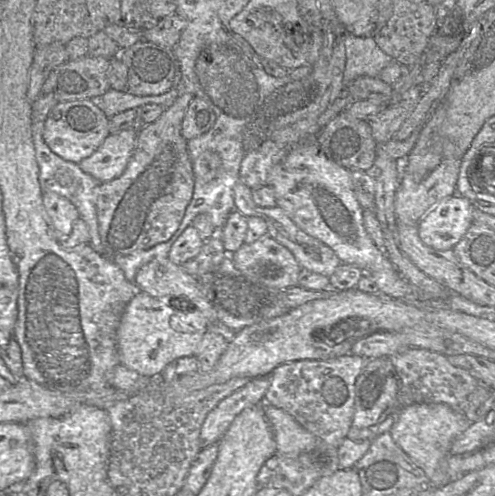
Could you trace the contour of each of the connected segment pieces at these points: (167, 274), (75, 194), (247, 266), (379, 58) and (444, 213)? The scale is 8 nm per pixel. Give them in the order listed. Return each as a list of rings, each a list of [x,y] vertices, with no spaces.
[[[168,257],[154,258],[143,265],[137,271],[134,282],[140,291],[152,297],[186,300],[204,315],[209,325],[218,322],[217,312],[200,286],[199,279]]]
[[[44,121],[35,122],[32,125],[33,143],[39,167],[39,183],[42,192],[43,194],[54,192],[67,198],[76,207],[79,217],[87,223],[92,245],[95,248],[99,248],[100,235],[96,214],[96,201],[97,188],[101,183],[91,175],[83,172],[77,163],[66,161],[53,153],[43,139],[43,129]]]
[[[269,236],[243,244],[228,255],[236,269],[254,283],[273,289],[298,286],[302,267],[290,250]]]
[[[346,32],[344,88],[361,76],[378,77],[382,69],[394,61],[378,47],[373,37],[362,38]]]
[[[454,194],[442,199],[417,223],[419,237],[436,250],[450,250],[466,235],[473,223],[473,204]]]

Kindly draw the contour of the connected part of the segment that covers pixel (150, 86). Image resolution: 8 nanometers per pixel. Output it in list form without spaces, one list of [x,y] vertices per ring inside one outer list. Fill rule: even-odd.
[[[140,41],[123,49],[119,57],[128,70],[128,93],[154,96],[172,88],[179,62],[171,48]]]

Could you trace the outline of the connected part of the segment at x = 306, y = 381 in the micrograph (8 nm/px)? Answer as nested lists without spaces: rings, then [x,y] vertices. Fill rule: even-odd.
[[[346,354],[329,360],[298,360],[284,363],[271,373],[271,383],[264,401],[292,416],[304,429],[328,445],[338,448],[352,427],[354,415],[355,382],[366,360],[354,354]]]

